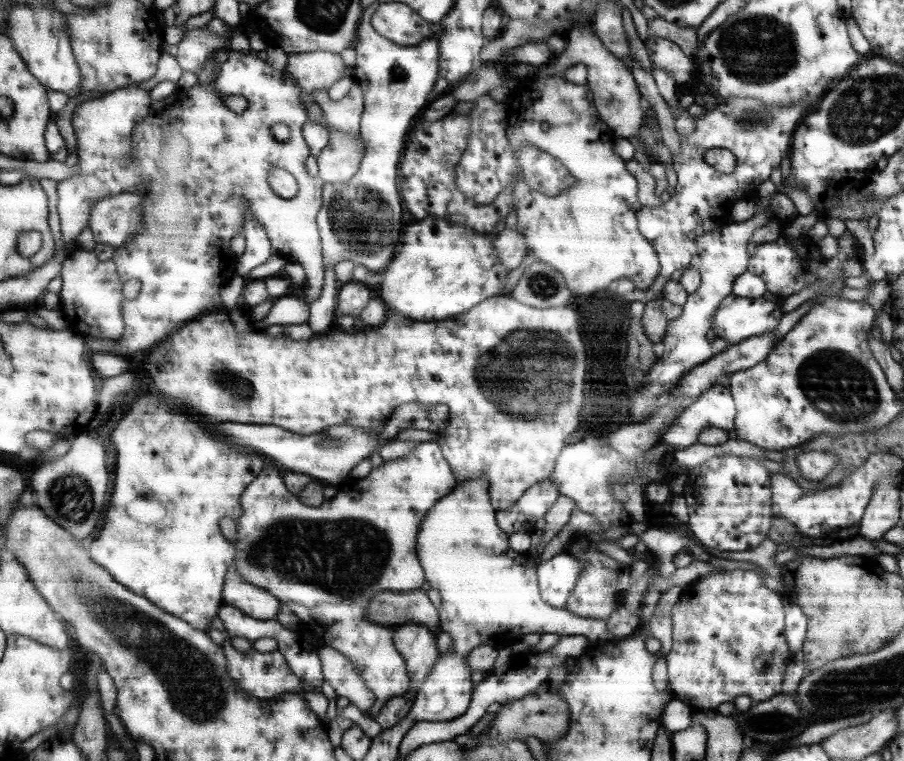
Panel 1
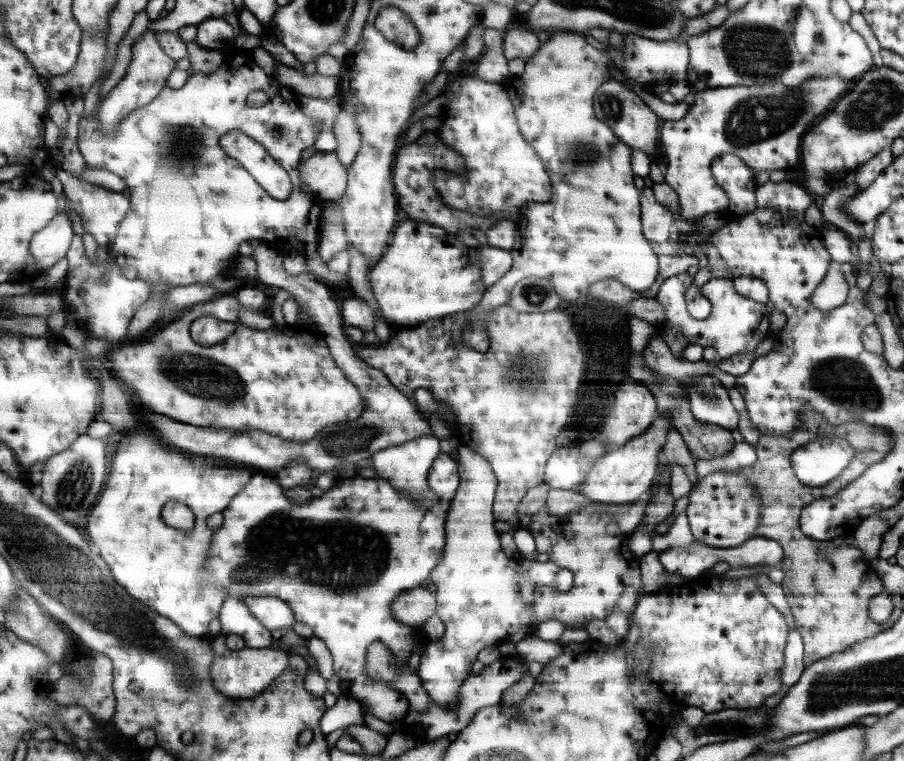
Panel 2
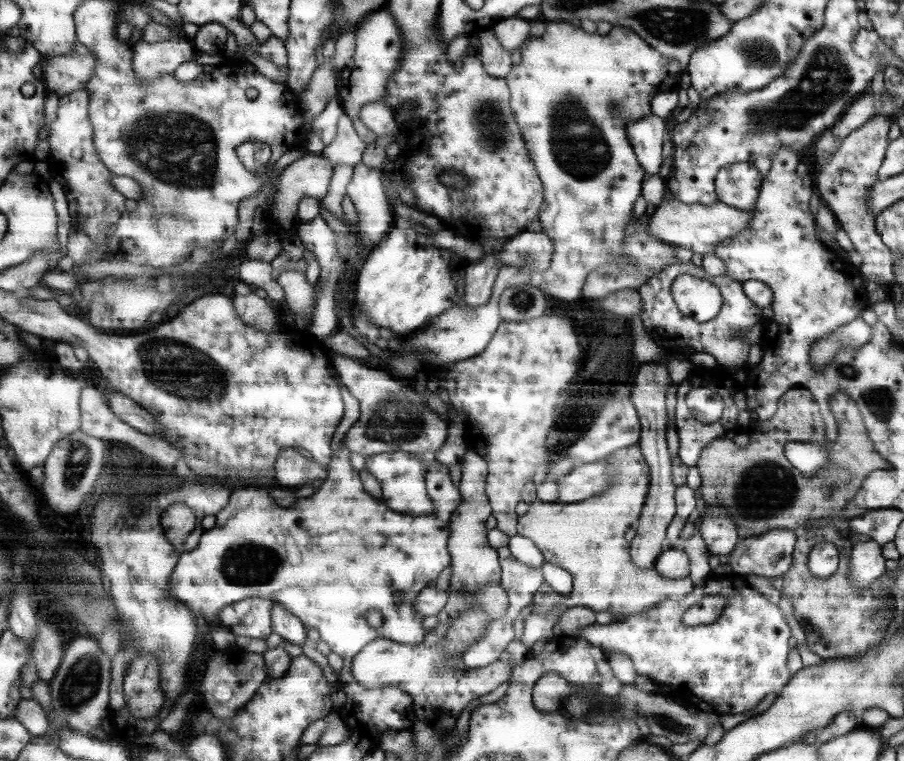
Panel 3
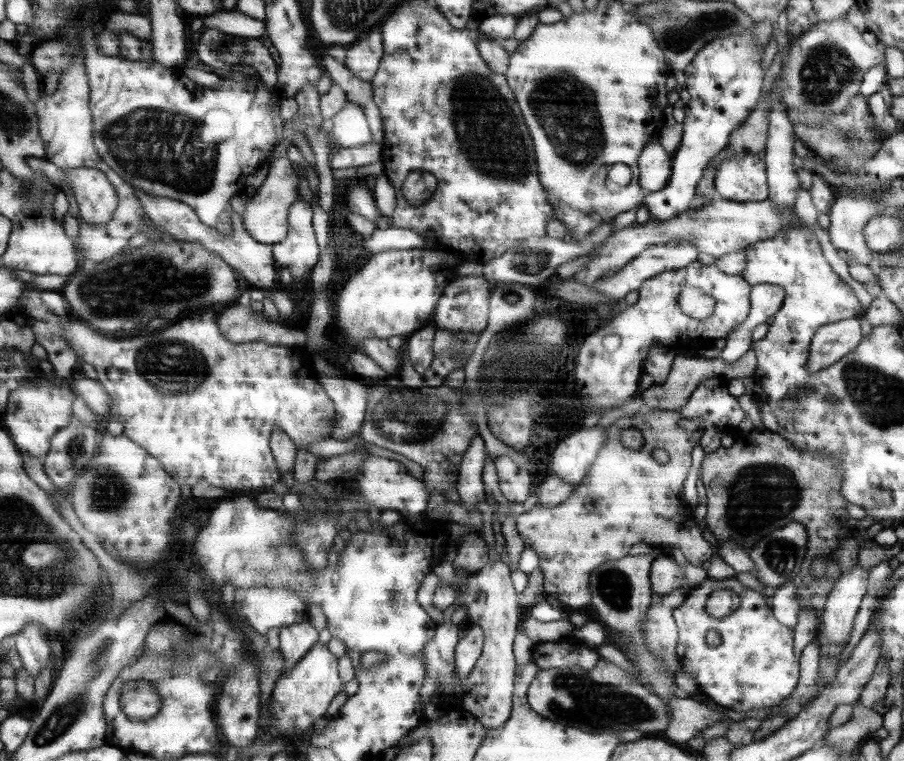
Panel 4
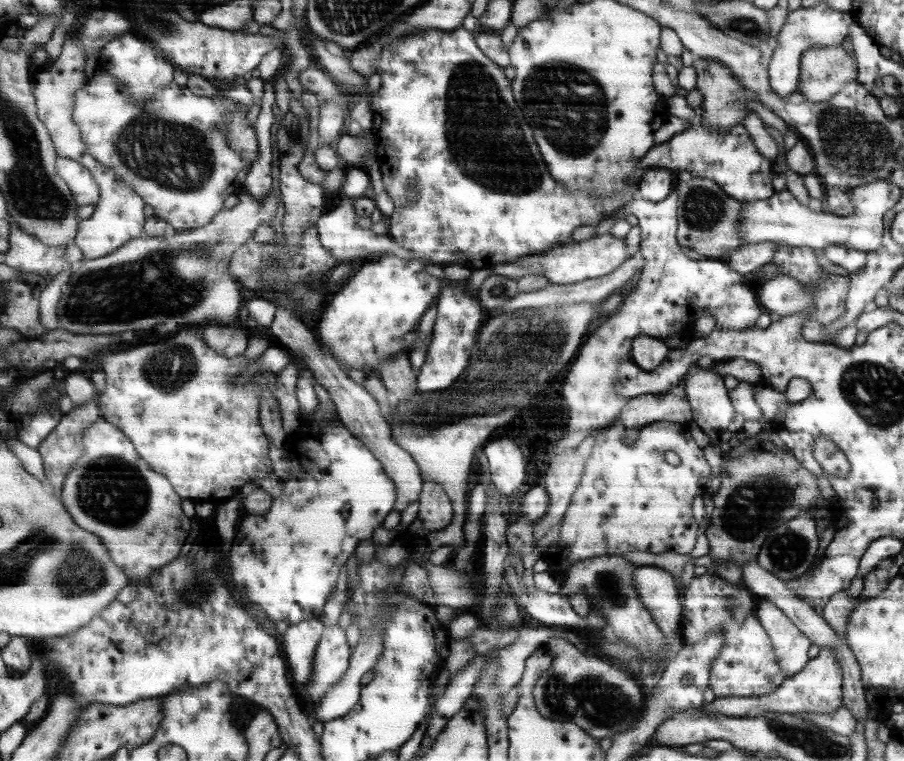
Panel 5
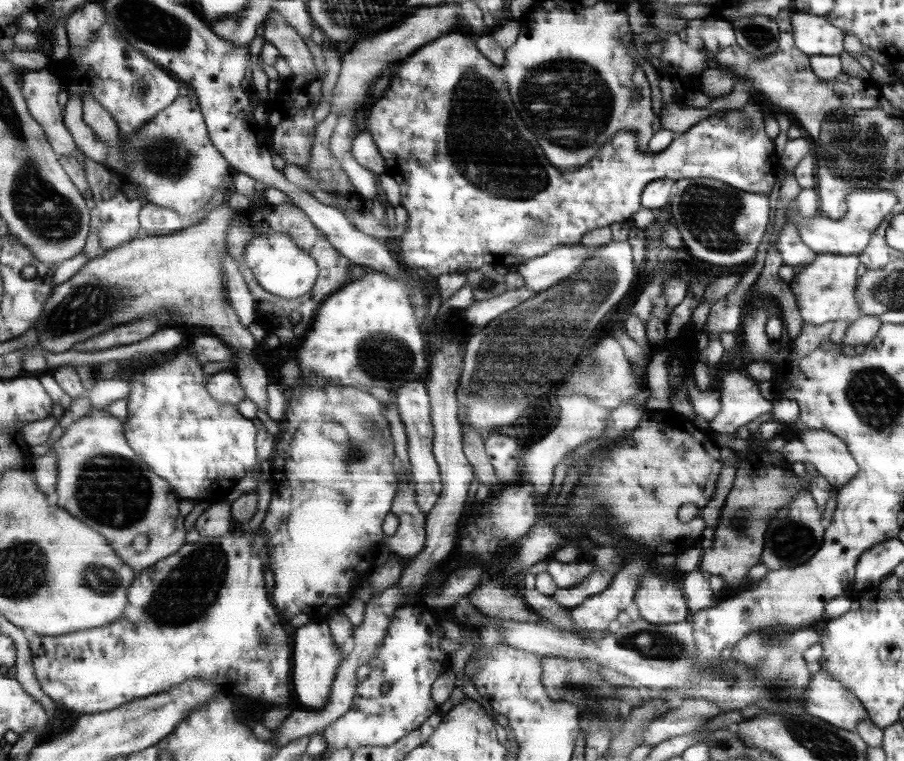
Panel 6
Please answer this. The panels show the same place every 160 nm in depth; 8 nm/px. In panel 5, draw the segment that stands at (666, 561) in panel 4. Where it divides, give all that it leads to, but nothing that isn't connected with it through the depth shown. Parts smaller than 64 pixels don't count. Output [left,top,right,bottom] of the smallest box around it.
[631,566,681,636]

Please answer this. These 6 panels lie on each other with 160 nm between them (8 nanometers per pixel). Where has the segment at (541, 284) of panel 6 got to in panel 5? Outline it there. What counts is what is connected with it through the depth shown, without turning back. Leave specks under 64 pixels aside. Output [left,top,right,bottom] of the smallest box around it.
[532,234,628,284]

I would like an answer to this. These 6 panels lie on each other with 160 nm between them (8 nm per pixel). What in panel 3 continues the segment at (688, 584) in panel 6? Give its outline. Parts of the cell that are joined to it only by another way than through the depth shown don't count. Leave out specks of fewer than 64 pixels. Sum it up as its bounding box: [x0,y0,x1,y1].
[575,578,791,715]

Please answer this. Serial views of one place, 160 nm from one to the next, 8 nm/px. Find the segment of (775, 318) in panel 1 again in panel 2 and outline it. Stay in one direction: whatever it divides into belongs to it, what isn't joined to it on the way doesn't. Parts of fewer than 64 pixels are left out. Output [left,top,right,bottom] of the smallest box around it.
[655,272,771,359]

